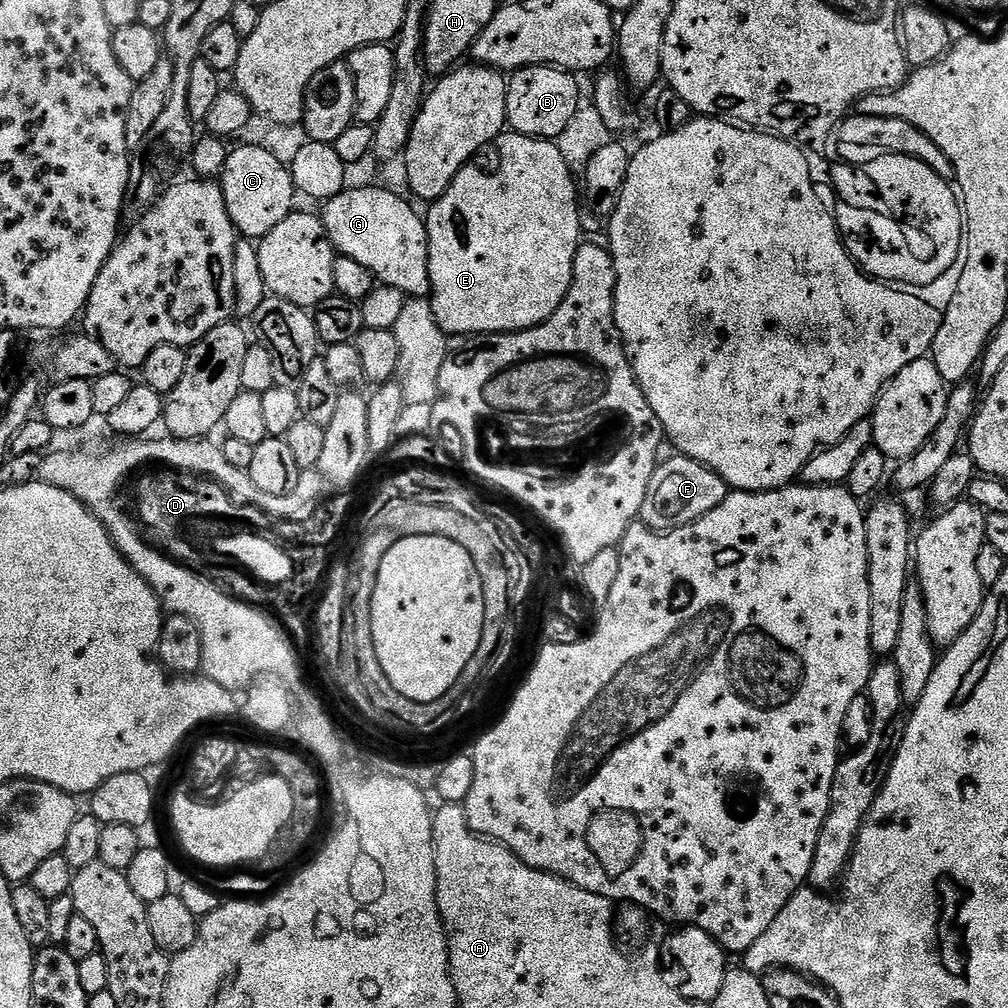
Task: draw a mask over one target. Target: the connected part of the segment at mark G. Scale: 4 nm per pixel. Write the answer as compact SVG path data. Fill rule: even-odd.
M345 187L343 192L330 198L323 205L322 219L324 229L337 253L346 258L354 258L372 272L380 284L394 286L394 290L402 290L405 297L427 297L433 291L428 269L428 226L423 215L419 216L396 192L387 192L384 188L352 188Z

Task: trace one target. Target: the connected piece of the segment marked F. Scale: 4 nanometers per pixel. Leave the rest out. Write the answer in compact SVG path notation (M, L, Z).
M677 454L670 458L670 462L656 465L639 519L655 532L672 532L675 528L692 524L698 518L710 514L714 506L727 498L729 491L728 483L704 464L691 460L689 456Z

